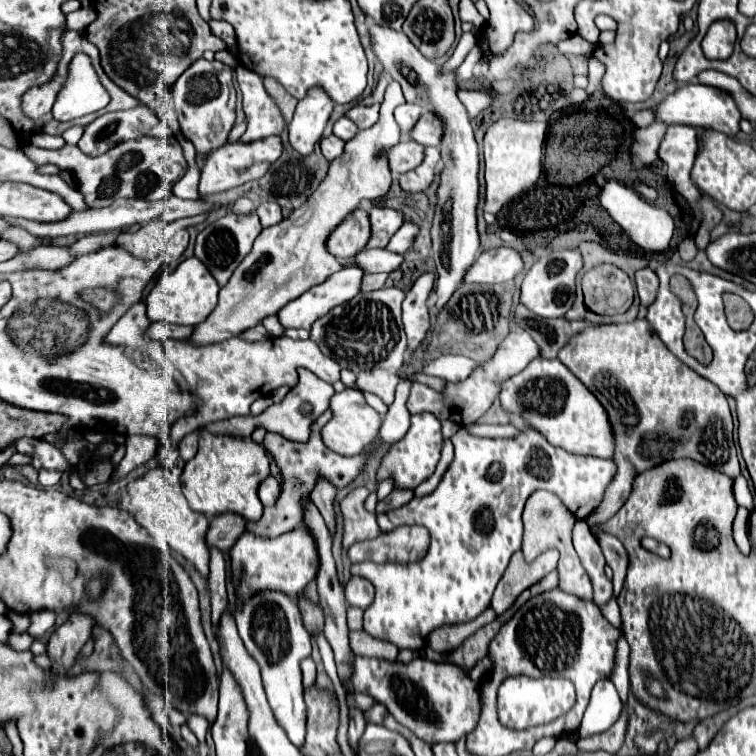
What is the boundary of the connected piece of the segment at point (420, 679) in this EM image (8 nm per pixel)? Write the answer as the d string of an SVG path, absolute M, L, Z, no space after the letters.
M354 657L352 673L342 681L346 691L360 691L374 697L374 701L386 705L392 717L408 727L412 733L422 737L426 743L454 743L478 721L478 687L476 683L456 665L434 663L424 657L412 659L408 665L400 661Z

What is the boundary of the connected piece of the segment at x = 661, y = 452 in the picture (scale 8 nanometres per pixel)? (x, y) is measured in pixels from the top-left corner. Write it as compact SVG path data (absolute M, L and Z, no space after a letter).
M644 319L584 329L558 351L558 359L604 405L616 443L612 459L618 469L602 503L584 519L590 527L614 517L628 499L634 477L666 459L688 457L724 475L740 475L726 395L670 353Z

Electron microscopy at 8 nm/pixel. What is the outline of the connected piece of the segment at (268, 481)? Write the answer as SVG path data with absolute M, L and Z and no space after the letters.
M268 475L268 477L258 485L258 499L260 499L262 505L266 505L266 507L270 507L270 505L276 503L276 499L278 499L278 483L276 483L274 477Z

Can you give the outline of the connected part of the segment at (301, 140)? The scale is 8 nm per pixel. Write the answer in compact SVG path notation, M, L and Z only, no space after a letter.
M322 87L310 89L310 93L298 103L290 129L290 145L302 153L308 155L314 149L314 143L322 137L322 131L330 119L330 113L334 109L334 101L328 97L328 93Z

